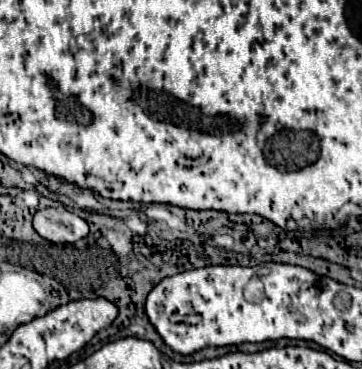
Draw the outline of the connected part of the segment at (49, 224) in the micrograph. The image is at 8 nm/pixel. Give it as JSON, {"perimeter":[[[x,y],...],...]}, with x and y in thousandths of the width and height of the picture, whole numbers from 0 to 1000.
{"perimeter":[[[105,566],[94,583],[94,621],[144,659],[210,659],[215,648],[243,637],[243,604],[182,572],[182,566]]]}

